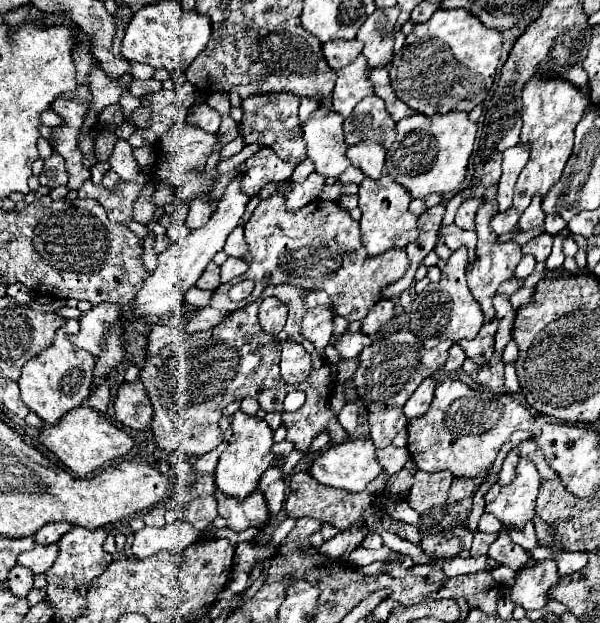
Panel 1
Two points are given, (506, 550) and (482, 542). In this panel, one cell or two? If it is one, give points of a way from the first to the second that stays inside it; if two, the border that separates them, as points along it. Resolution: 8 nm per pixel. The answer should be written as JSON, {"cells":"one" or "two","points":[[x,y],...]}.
{"cells":"two","points":[[487,556],[488,552],[490,551],[490,546],[492,546],[492,544],[494,544],[494,542],[496,542],[496,540],[498,539],[498,533]]}

